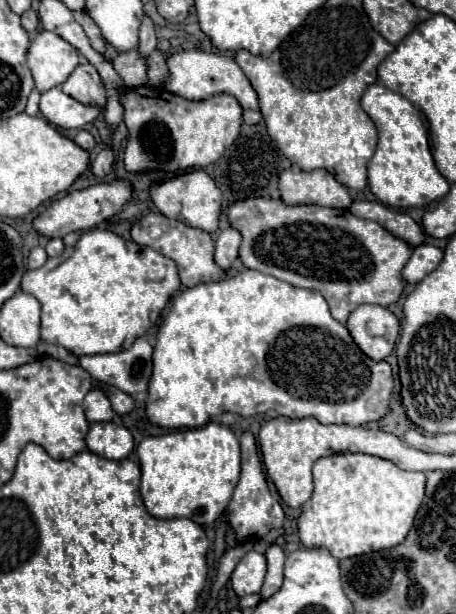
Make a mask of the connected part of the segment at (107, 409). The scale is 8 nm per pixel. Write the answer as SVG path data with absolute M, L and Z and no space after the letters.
M101 388L89 390L89 394L83 400L83 410L85 410L85 416L89 422L107 422L115 414L107 394Z

